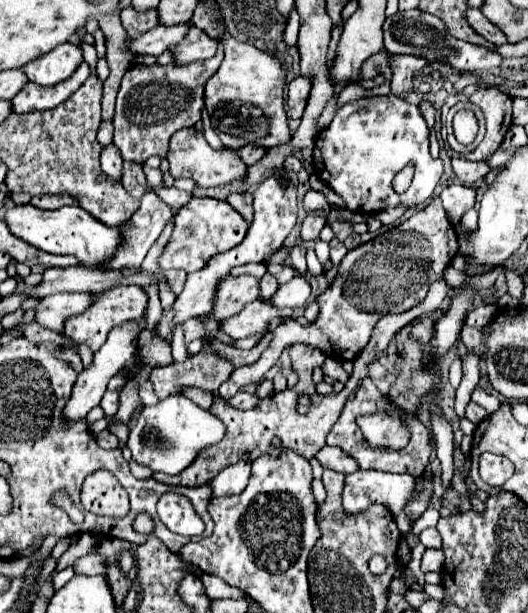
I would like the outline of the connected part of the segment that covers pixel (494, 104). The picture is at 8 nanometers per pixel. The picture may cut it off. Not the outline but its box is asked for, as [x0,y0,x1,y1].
[440,86,512,160]

